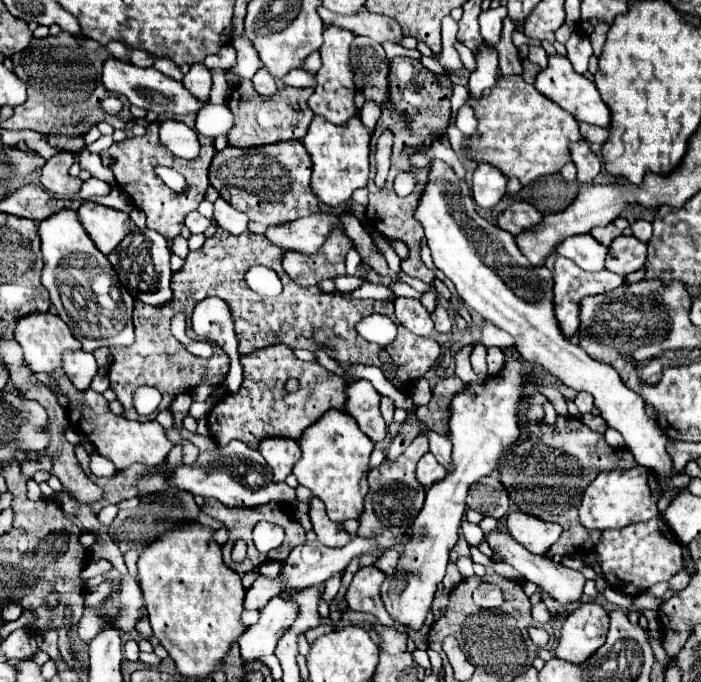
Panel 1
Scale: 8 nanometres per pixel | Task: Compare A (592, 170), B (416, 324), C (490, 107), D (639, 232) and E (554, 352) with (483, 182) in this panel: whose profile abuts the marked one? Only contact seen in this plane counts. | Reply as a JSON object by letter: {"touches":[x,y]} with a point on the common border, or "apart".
{"A":"apart","B":"apart","C":{"touches":[494,167]},"D":"apart","E":{"touches":[473,199]}}

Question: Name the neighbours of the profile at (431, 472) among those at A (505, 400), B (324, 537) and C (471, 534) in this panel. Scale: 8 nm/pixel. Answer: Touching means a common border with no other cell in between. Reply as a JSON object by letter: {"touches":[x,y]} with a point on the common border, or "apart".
{"A":{"touches":[436,482]},"B":"apart","C":"apart"}

